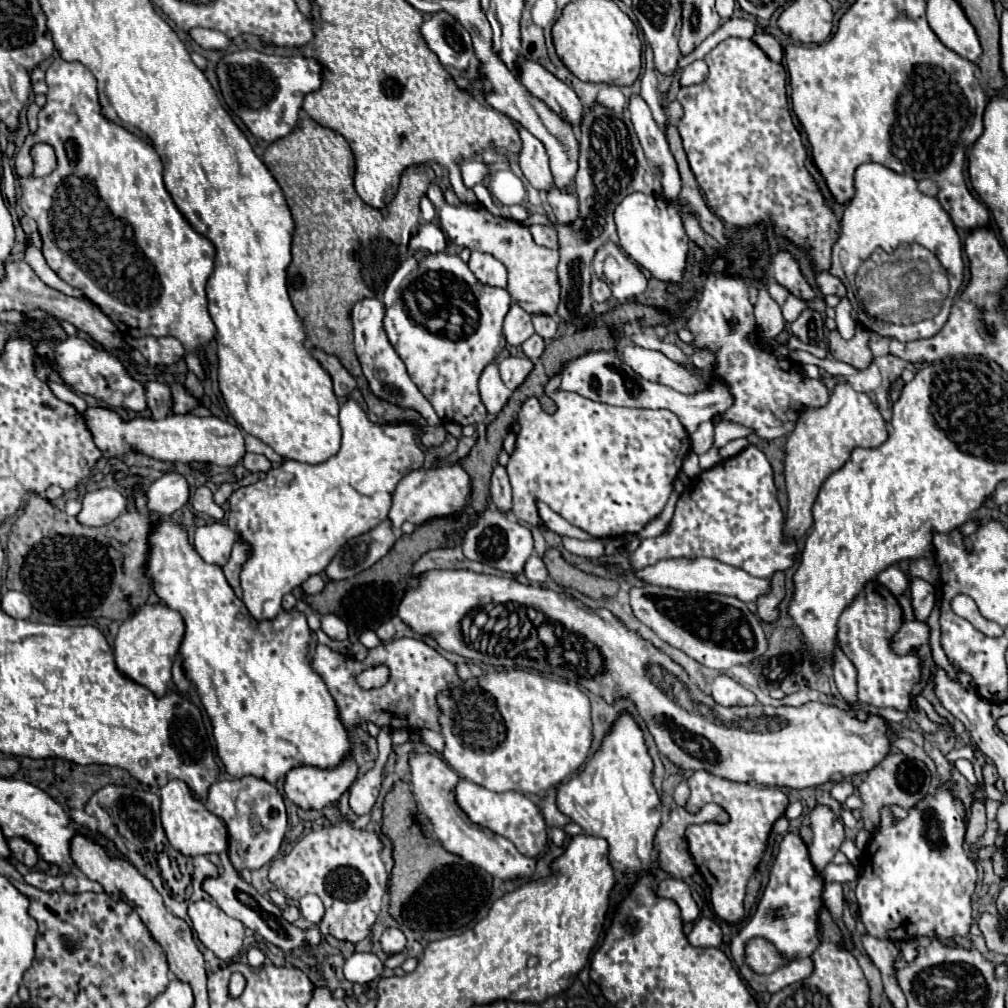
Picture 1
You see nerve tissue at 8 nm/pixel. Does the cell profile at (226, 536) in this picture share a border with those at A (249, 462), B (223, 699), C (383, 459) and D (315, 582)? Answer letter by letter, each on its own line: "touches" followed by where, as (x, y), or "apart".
A: apart
B: touches (203, 558)
C: touches (232, 529)
D: apart

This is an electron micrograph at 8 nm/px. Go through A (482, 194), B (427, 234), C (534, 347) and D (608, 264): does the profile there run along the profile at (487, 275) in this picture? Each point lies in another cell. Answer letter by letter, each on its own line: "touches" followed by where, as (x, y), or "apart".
A: apart
B: apart
C: apart
D: apart

